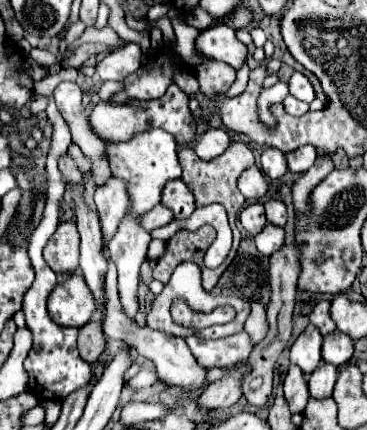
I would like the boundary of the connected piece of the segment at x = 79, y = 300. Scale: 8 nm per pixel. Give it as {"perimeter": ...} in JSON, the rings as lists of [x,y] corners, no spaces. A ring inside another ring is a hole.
{"perimeter":[[[74,273],[58,283],[48,297],[52,321],[64,327],[82,327],[96,313],[96,301],[84,283],[84,277]]]}

